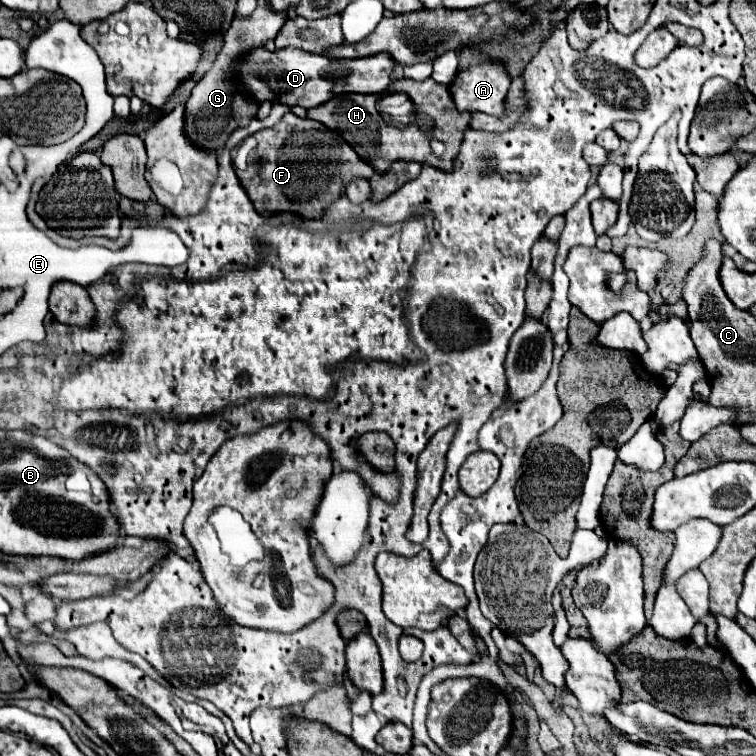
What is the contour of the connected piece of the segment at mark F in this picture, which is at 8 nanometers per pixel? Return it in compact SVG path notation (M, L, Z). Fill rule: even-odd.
M291 111L285 113L275 127L261 129L253 137L257 145L249 153L247 171L237 171L237 177L261 213L291 211L303 217L317 217L331 201L343 195L349 179L371 179L375 173L337 131L323 123L301 119Z

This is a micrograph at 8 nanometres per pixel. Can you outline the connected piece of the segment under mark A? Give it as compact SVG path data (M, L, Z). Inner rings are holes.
M483 59L475 67L459 71L449 91L459 111L483 111L501 117L509 83L509 73L501 63Z

